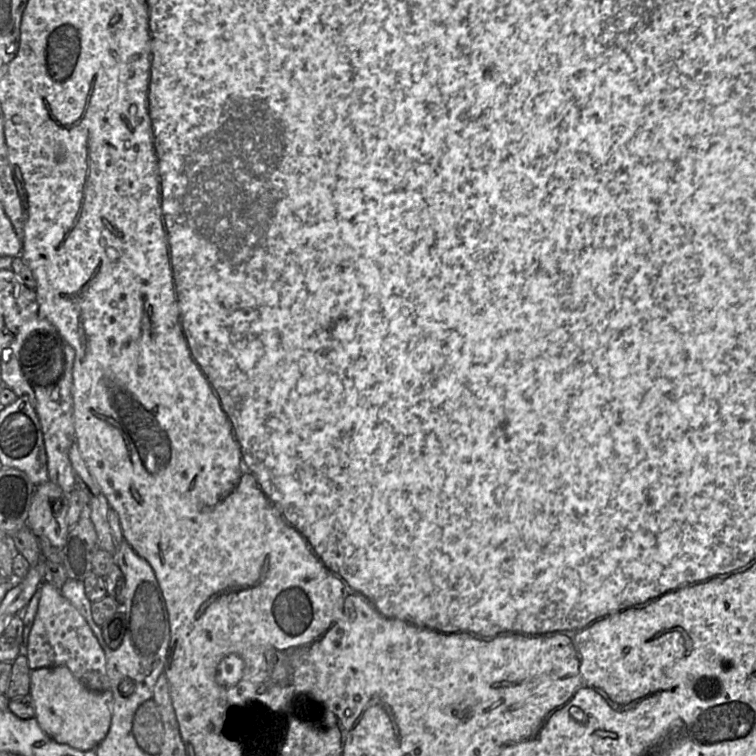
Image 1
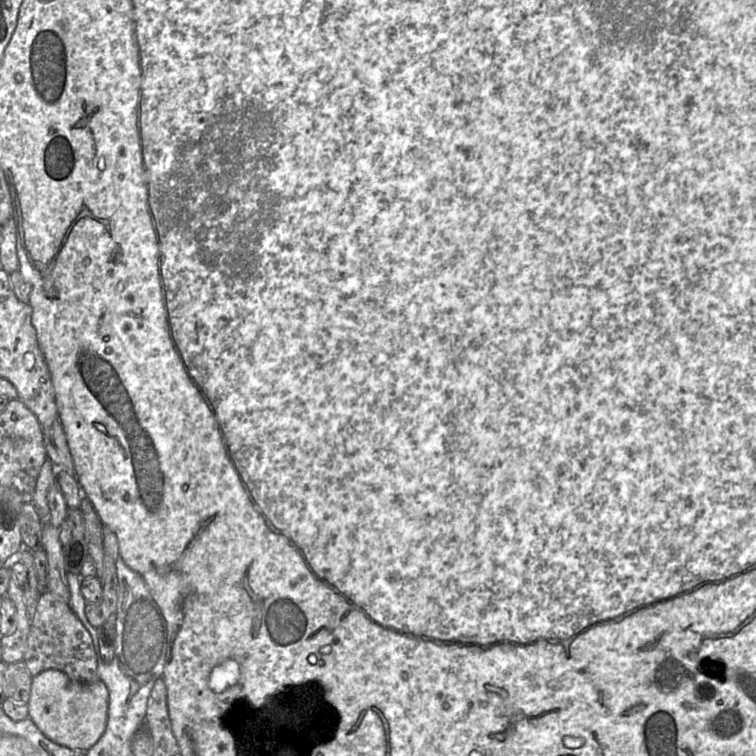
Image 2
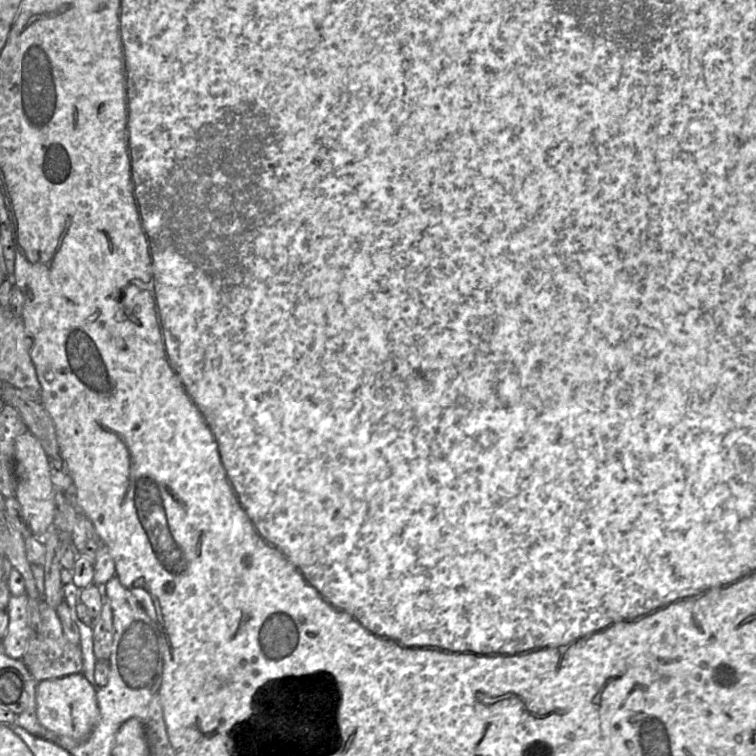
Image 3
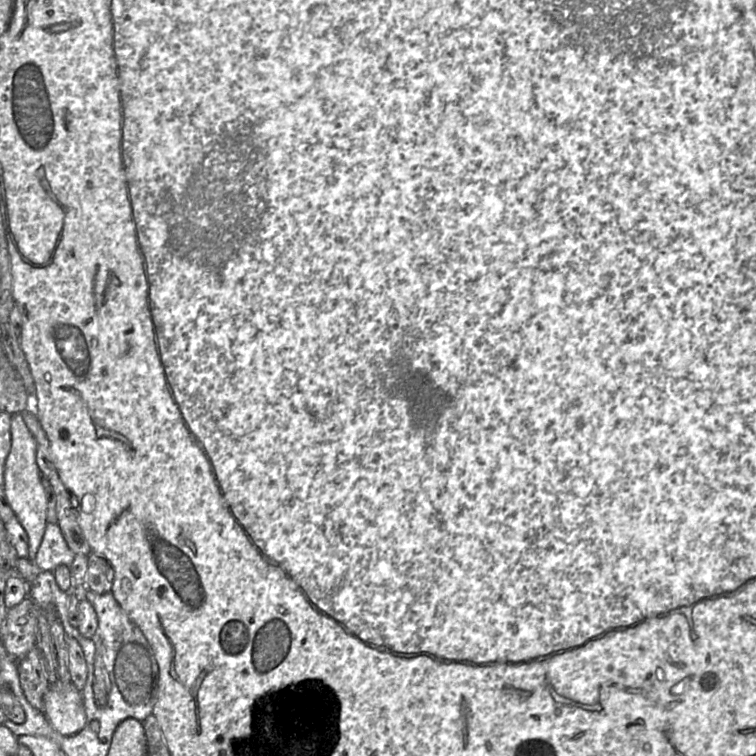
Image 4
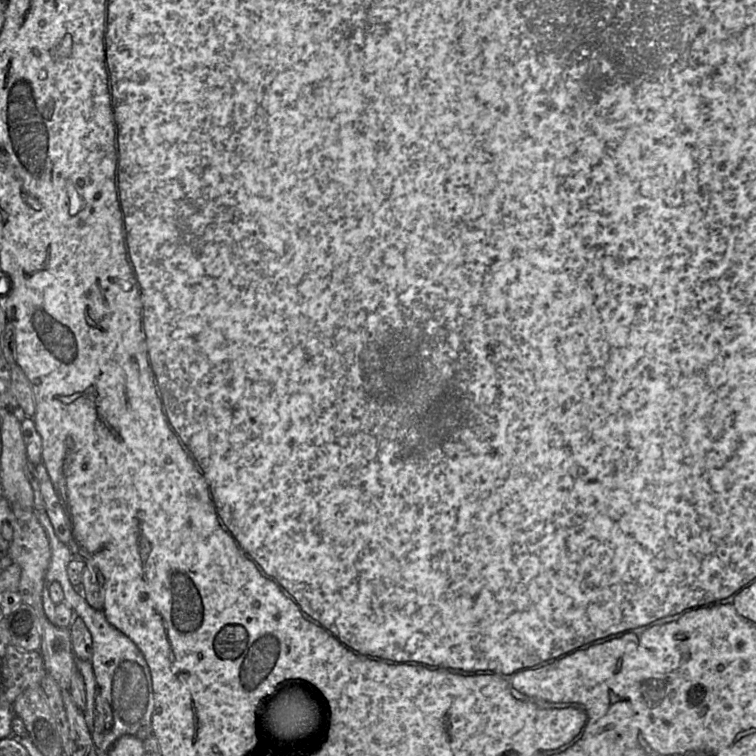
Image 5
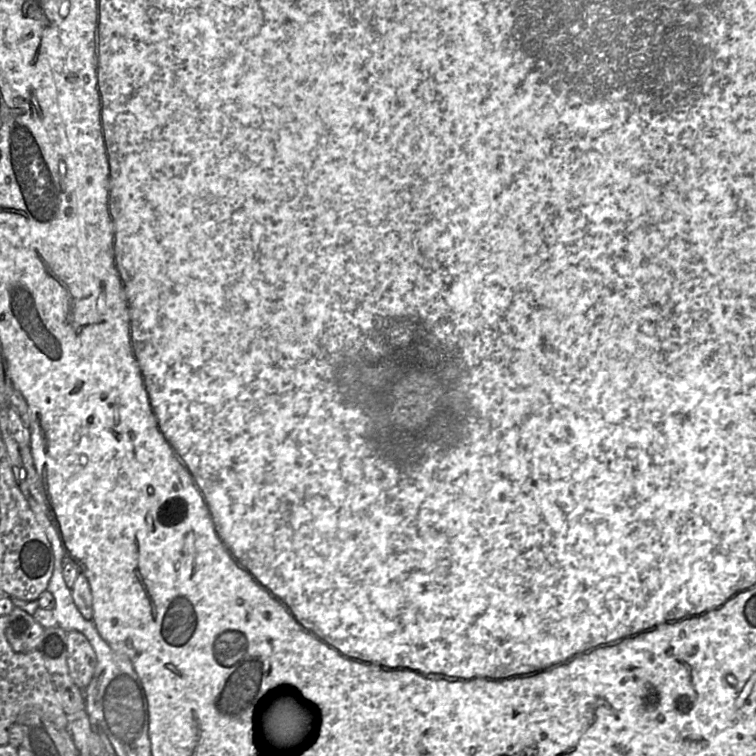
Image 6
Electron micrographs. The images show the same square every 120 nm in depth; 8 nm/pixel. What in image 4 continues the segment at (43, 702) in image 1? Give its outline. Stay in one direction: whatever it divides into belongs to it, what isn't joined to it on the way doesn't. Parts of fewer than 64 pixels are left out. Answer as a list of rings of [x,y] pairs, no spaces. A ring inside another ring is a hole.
[[[57,680],[44,696],[43,713],[52,727],[64,736],[79,733],[86,725],[82,691],[72,682]]]

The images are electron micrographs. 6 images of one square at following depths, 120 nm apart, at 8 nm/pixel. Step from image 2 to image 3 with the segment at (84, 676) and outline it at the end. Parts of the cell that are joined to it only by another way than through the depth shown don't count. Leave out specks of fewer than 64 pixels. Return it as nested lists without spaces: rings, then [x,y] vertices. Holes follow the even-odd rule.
[[[45,600],[40,603],[41,631],[38,635],[38,647],[33,663],[28,666],[32,677],[37,681],[61,678],[82,673],[83,656],[80,645],[70,643],[64,636],[62,624],[56,609],[49,607]]]

